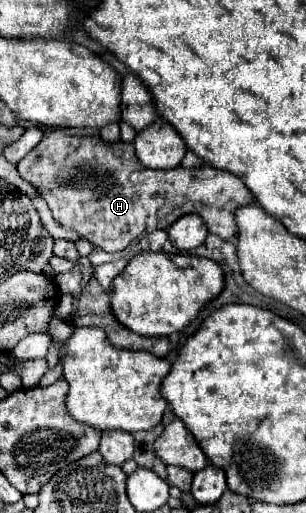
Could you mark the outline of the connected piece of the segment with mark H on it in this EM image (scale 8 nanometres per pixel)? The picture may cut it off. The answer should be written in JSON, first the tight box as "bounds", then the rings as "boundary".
{"bounds":[17,130,253,252],"boundary":[[[59,130],[45,134],[45,138],[33,148],[19,164],[17,170],[21,178],[35,186],[39,196],[49,204],[53,218],[67,230],[75,230],[81,238],[87,238],[93,246],[105,252],[125,250],[135,238],[149,234],[153,230],[169,230],[171,224],[183,214],[197,214],[211,234],[229,240],[237,234],[233,212],[235,208],[249,204],[253,200],[251,192],[241,184],[241,180],[229,172],[217,170],[209,164],[199,168],[171,168],[171,170],[151,170],[139,164],[131,144],[125,142],[103,142],[97,136],[67,136]]]}

